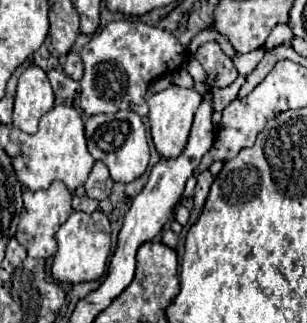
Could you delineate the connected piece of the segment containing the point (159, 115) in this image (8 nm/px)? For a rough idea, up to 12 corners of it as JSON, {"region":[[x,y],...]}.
{"region":[[178,85],[148,99],[162,157],[182,153],[202,95]]}

